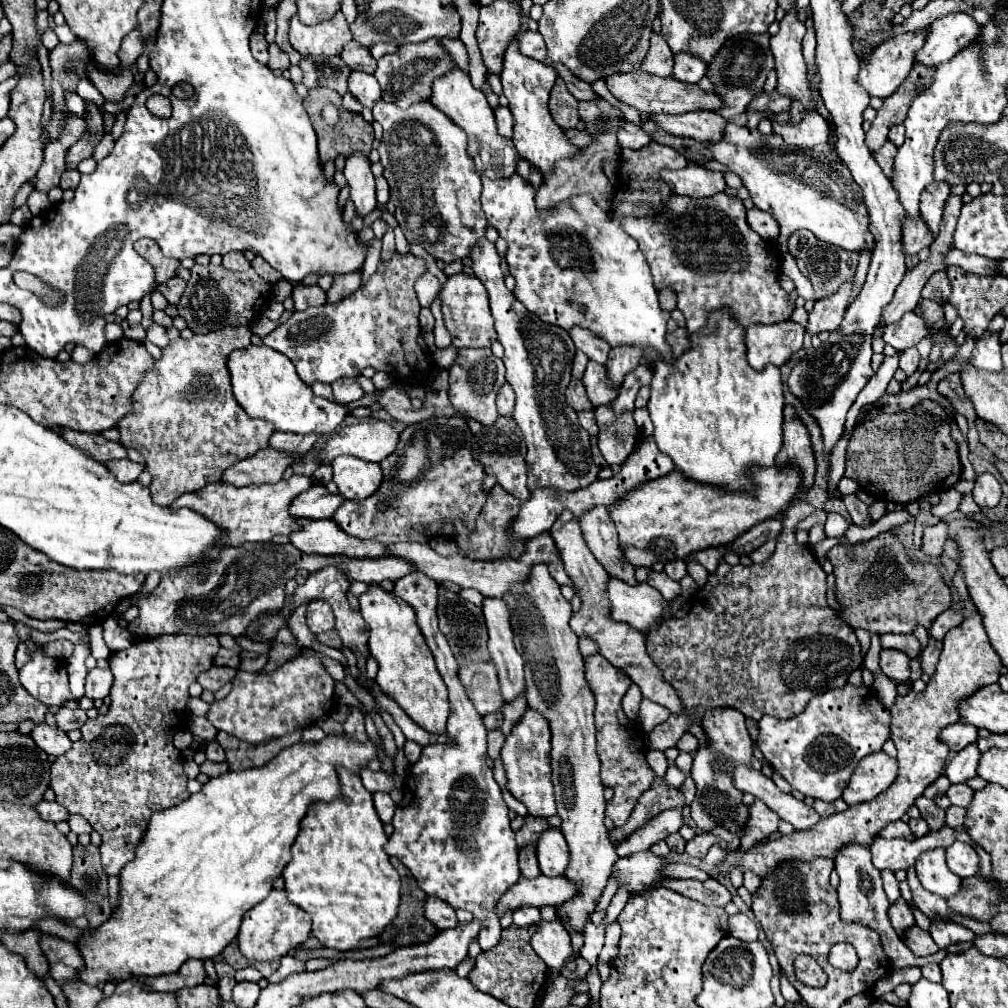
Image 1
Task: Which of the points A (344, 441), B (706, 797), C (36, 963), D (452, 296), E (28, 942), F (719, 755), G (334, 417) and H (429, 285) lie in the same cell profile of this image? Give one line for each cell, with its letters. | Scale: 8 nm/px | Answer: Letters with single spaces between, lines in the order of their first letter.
A
B F
C E
D
G
H

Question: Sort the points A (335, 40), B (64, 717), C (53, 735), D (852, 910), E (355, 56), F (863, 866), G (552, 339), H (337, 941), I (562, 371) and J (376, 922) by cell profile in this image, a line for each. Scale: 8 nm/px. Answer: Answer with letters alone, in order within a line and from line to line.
A
B
C
D F
E
G I
H J

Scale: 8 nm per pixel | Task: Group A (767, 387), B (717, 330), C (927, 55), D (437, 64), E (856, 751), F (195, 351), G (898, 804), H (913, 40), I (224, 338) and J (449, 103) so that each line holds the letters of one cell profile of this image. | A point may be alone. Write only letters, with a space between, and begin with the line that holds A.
A B
C
D
E
F I
G
H
J

